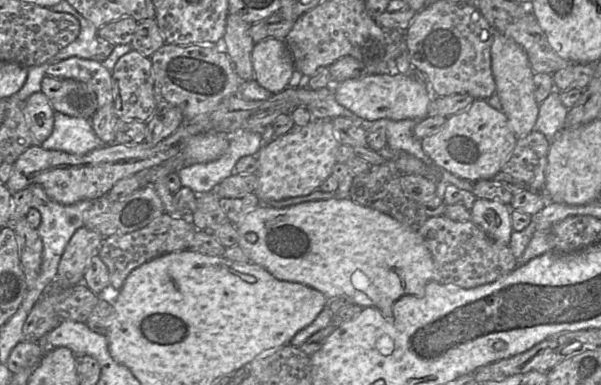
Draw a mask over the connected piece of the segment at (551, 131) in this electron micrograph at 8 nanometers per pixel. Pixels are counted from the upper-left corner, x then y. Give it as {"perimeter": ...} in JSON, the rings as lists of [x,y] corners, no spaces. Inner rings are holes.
{"perimeter":[[[553,88],[539,106],[534,130],[543,133],[550,143],[555,134],[564,128],[568,110],[561,102],[560,91]]]}

